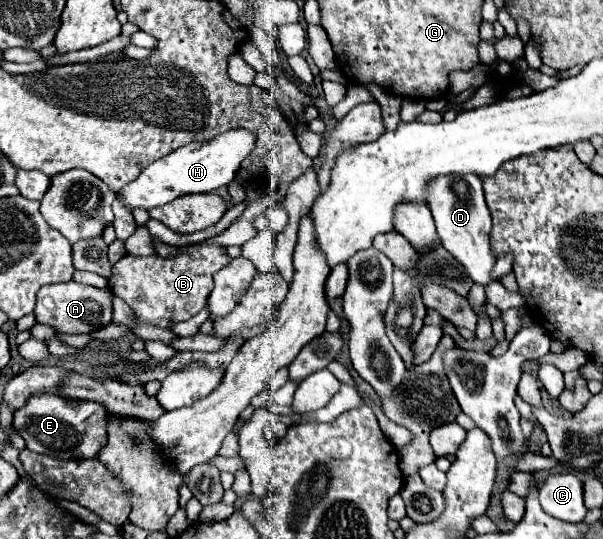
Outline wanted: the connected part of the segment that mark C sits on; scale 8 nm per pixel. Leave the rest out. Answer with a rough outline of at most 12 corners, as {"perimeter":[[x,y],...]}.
{"perimeter":[[555,473],[539,489],[545,513],[581,523],[583,483]]}

